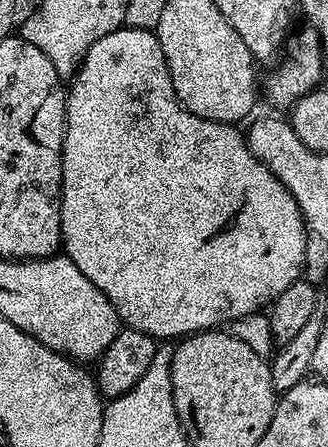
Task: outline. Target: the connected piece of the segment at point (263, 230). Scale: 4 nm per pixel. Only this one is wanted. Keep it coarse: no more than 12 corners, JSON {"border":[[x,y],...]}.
{"border":[[156,33],[67,86],[61,241],[180,340],[302,277],[299,204]]}

